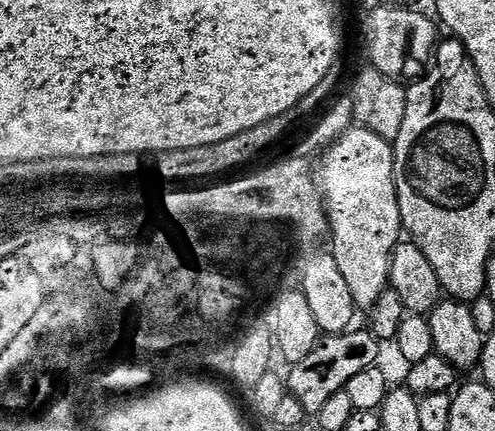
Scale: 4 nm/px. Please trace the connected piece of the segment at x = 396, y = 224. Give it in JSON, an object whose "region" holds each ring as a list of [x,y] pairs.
{"region":[[[353,127],[321,158],[319,188],[328,214],[333,258],[358,310],[365,305],[374,310],[390,288],[393,253],[403,237],[394,146],[366,127]]]}

